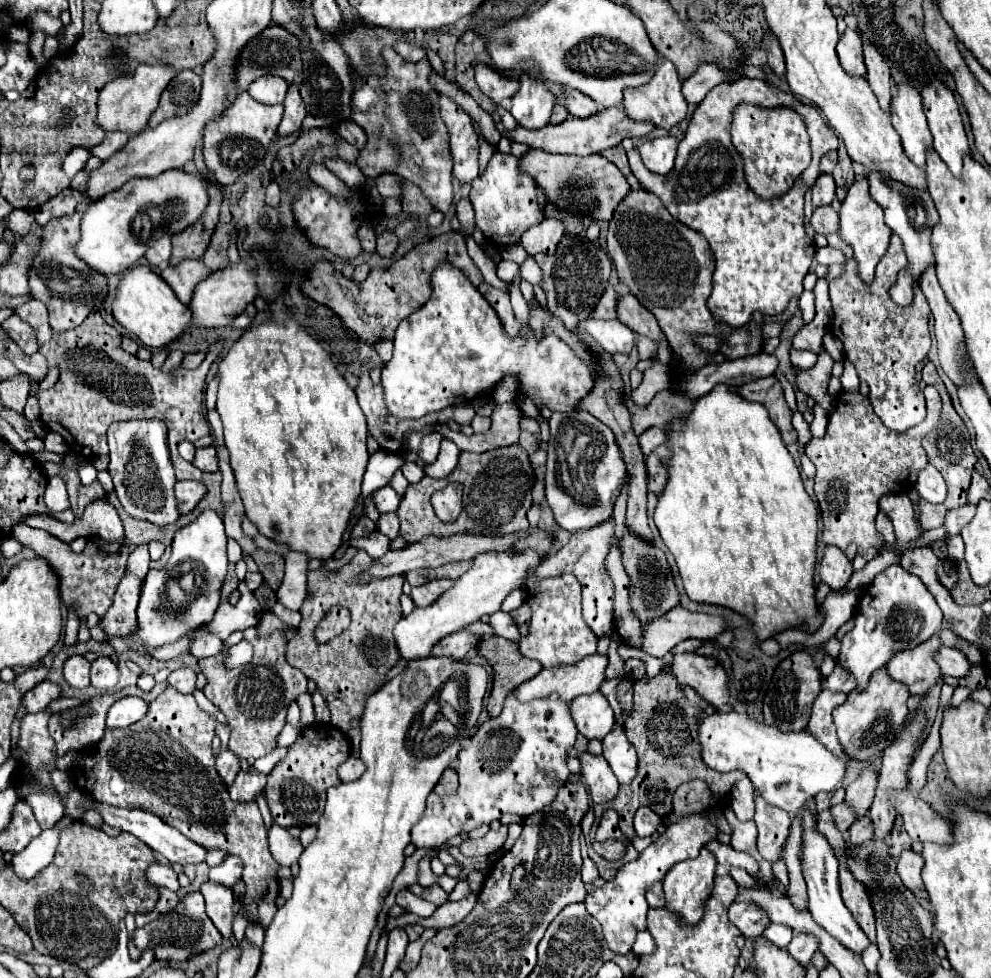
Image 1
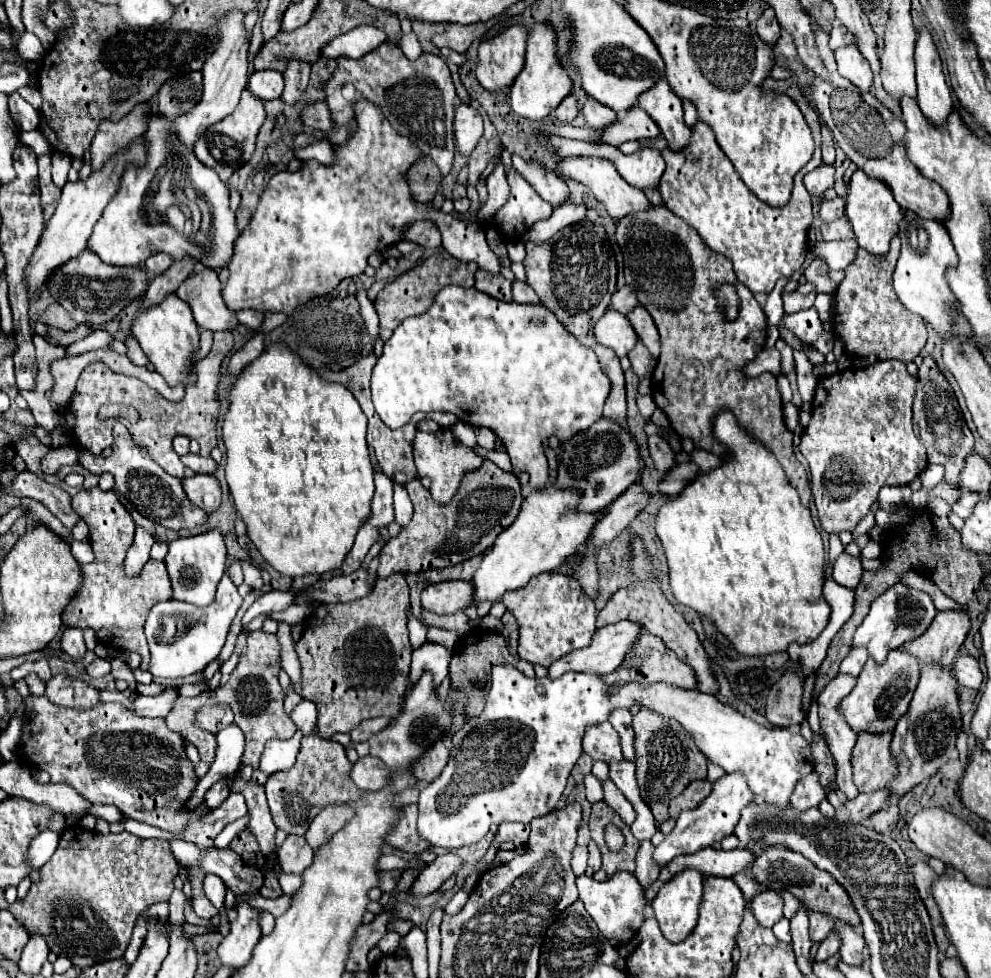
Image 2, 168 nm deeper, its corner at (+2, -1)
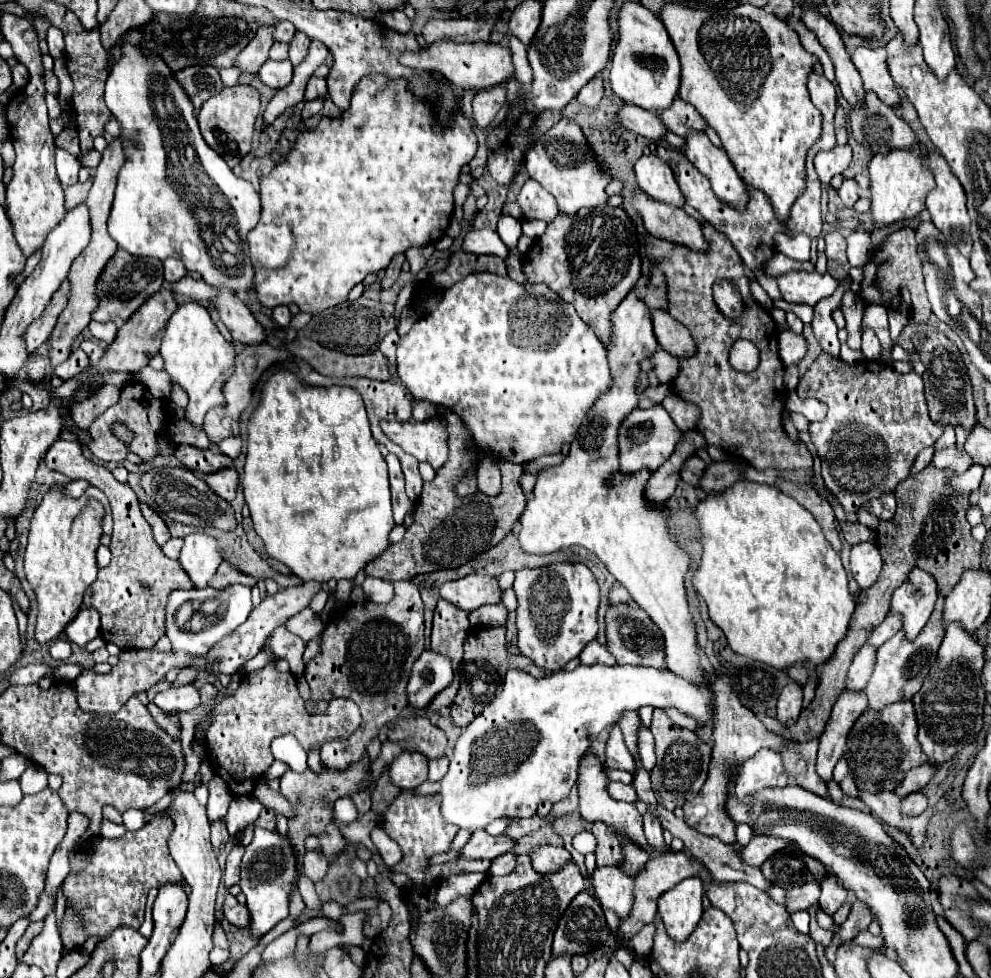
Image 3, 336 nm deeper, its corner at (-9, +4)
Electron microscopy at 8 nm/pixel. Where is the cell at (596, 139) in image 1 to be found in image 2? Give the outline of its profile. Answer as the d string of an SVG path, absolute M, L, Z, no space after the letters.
M632 107L630 111L618 115L616 123L612 123L604 129L602 143L610 143L610 145L618 147L624 141L654 139L660 135L662 133L658 131L658 125L654 123L654 119L650 119L646 115L646 111L642 111L640 107Z

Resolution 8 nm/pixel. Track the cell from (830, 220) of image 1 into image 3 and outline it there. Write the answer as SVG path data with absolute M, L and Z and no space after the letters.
M845 180L843 186L839 188L839 196L843 200L843 204L847 208L853 208L853 204L859 200L859 194L857 194L857 182L855 180Z

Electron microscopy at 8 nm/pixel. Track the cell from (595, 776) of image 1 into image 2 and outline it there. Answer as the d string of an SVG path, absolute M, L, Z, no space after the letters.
M602 781L602 785L604 785L604 801L622 817L626 825L632 825L632 821L636 819L636 811L632 803L624 797L624 793L612 781Z

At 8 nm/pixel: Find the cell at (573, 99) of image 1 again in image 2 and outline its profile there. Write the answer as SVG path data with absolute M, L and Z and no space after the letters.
M588 97L588 101L584 103L582 107L582 115L586 119L586 125L588 127L606 127L606 123L614 123L614 119L618 117L616 111L612 111L610 107L598 103L596 99Z

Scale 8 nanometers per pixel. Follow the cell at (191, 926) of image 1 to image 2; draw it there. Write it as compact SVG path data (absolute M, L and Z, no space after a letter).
M198 895L198 897L194 897L192 905L194 905L196 915L198 915L200 919L204 919L204 921L212 921L212 919L218 915L218 909L206 899L206 895Z

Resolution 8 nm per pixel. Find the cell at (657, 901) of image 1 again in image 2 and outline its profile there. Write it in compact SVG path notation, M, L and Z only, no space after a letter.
M640 841L640 847L638 847L638 853L636 853L636 879L640 881L642 887L648 887L650 883L654 883L658 879L658 873L660 873L660 867L654 863L652 859L652 853L654 853L654 845L650 841Z

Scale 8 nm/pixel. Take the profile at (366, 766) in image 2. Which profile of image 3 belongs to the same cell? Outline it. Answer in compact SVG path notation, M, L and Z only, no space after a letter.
M401 752L389 764L389 778L401 790L413 790L427 780L427 758L417 752Z

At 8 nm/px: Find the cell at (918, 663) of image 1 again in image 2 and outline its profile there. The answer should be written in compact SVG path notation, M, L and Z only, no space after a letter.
M964 607L958 611L938 611L934 623L910 643L902 647L918 657L920 665L938 663L944 667L952 667L960 645L964 643L970 631L970 615Z

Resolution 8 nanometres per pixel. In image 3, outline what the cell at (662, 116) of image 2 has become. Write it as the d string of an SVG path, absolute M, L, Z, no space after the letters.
M691 130L685 136L683 154L697 166L699 172L703 172L711 180L711 186L717 198L721 198L723 202L729 202L737 210L745 208L747 194L745 194L743 180L739 178L725 150L713 146L705 132Z

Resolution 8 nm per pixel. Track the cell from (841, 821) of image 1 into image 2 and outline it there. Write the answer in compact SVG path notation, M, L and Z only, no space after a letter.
M880 789L874 793L860 793L856 799L846 801L844 807L850 811L850 821L860 823L868 819L872 813L886 807L886 799L890 799L890 795L886 795L886 789Z

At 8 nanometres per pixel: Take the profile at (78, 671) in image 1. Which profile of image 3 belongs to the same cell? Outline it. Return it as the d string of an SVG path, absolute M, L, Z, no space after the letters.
M85 608L77 614L77 618L65 628L67 640L77 644L79 648L85 648L87 642L99 636L99 614L93 608Z

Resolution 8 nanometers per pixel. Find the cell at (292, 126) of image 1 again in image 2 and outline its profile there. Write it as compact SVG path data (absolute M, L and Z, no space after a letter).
M290 59L284 71L284 93L282 99L286 103L294 103L300 99L300 95L306 91L310 77L310 65L302 63L302 59Z

